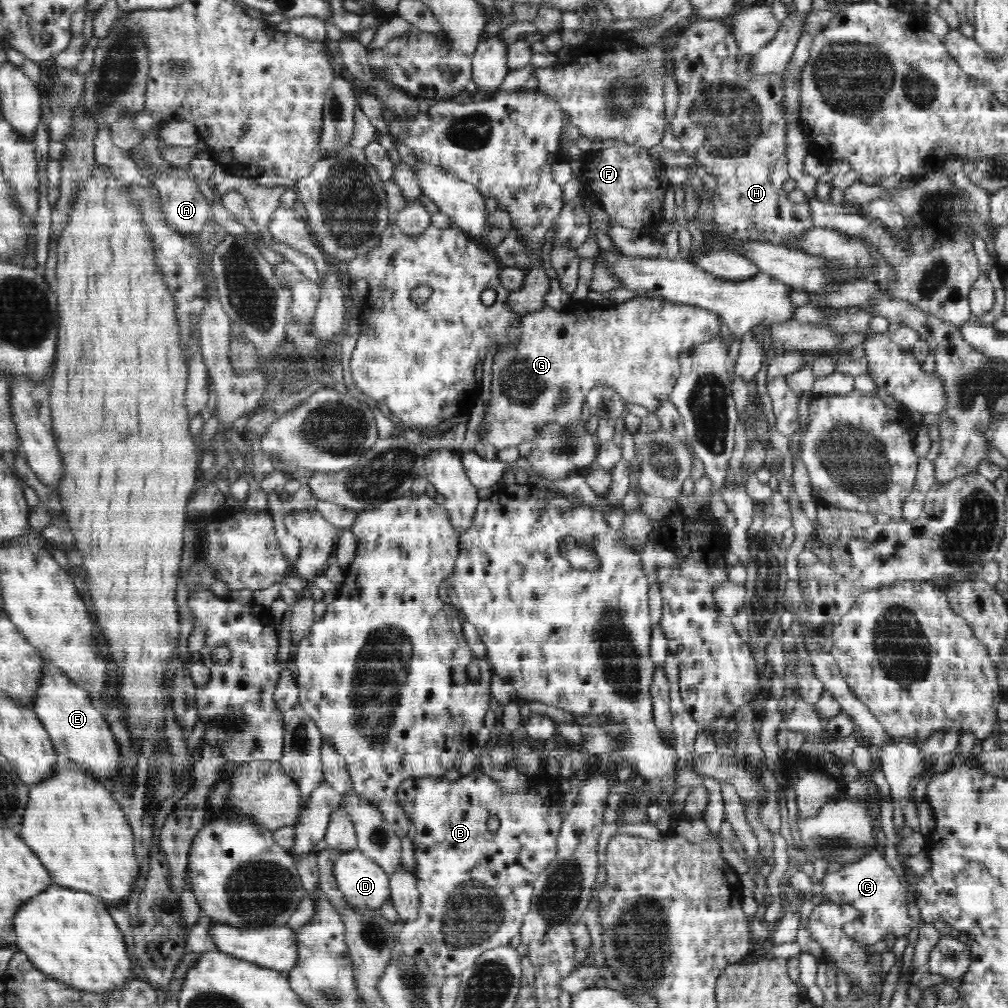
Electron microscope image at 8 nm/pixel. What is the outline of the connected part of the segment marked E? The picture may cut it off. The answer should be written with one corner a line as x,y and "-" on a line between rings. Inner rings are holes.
48,663
48,672
44,672
44,684
40,684
40,692
35,693
36,708
31,709
51,737
60,764
68,761
76,763
76,766
82,764
86,768
86,774
94,774
96,778
110,778
112,774
118,774
122,768
118,743
114,742
105,715
92,704
84,689
68,679
64,671

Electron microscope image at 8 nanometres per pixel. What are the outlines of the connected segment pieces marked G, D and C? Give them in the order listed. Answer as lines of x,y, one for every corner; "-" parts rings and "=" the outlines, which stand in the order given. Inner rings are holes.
660,296
634,297
612,306
591,306
570,299
567,310
558,311
544,307
524,315
521,320
519,342
515,347
504,347
494,357
488,375
489,399
484,402
484,425
479,438
482,444
503,448
518,448
522,442
536,440
536,428
545,422
572,425
582,416
588,392
594,386
613,388
625,404
640,404
649,412
669,400
680,376
680,356
694,346
704,344
720,333
721,321
712,311
692,304
680,304
662,300
=
357,848
339,854
334,861
333,875
337,887
352,908
380,910
386,901
391,900
390,876
380,868
379,864
=
872,851
860,860
825,874
821,881
824,901
849,904
859,913
859,921
844,924
844,934
868,946
884,940
889,945
901,947
914,924
908,911
907,889
898,874
886,863
884,855

